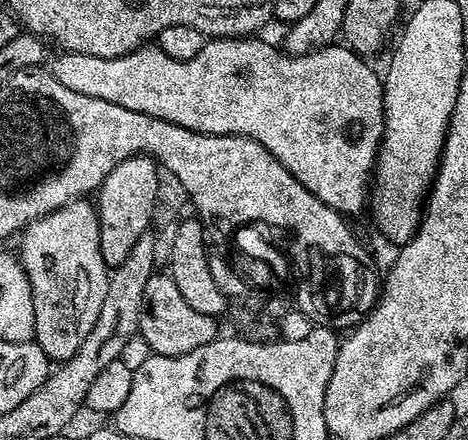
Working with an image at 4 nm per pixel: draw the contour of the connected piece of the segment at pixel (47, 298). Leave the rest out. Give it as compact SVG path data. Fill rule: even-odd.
M79 198L72 203L58 208L46 216L41 216L23 228L17 241L16 255L21 260L28 274L28 282L32 286L32 298L36 310L36 326L34 340L42 347L44 354L54 362L71 360L80 350L84 338L92 334L92 326L96 326L96 318L100 318L101 299L90 300L90 292L101 294L108 290L110 272L104 258L100 254L100 226L98 213L89 199Z

